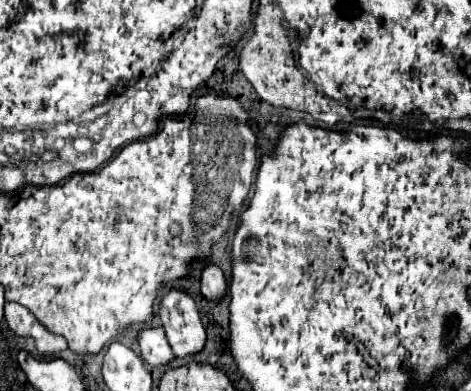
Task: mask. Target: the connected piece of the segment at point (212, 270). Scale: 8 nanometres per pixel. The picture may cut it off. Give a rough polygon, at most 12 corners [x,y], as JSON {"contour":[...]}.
{"contour":[[218,266],[202,270],[202,296],[218,304],[226,296],[226,278]]}

